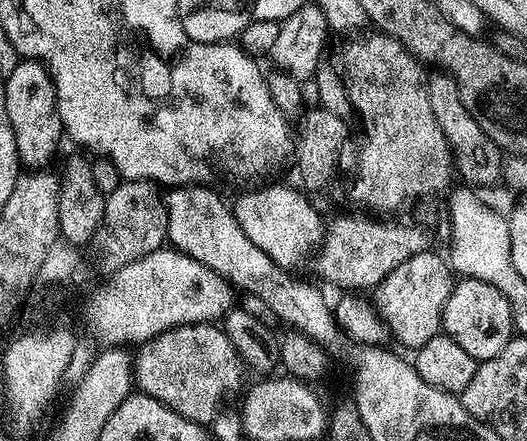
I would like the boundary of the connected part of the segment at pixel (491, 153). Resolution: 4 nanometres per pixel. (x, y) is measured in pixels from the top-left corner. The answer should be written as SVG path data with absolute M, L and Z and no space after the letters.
M433 70L429 72L427 82L427 95L431 102L431 111L443 129L443 134L447 138L449 148L453 151L455 168L458 173L465 175L468 185L493 184L502 179L501 166L503 163L503 153L497 144L483 134L483 126L475 122L471 110L463 106L459 98L459 86L455 78L444 70Z

